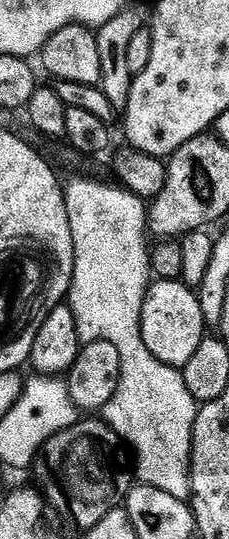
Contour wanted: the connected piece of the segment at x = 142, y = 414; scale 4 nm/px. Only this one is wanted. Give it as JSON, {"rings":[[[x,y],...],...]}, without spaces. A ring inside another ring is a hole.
{"rings":[[[80,176],[77,180],[67,181],[64,188],[64,201],[68,207],[70,230],[74,234],[74,274],[70,307],[78,334],[84,344],[105,340],[118,346],[118,354],[122,354],[122,370],[124,371],[116,399],[102,409],[104,423],[116,429],[121,441],[132,443],[136,451],[136,460],[140,463],[139,483],[149,484],[158,490],[166,490],[174,498],[187,501],[192,494],[192,431],[198,411],[198,401],[186,388],[183,375],[168,364],[158,362],[150,350],[146,350],[146,342],[142,338],[140,319],[144,298],[150,287],[150,248],[144,241],[146,237],[146,204],[140,197],[115,183],[103,184],[100,180],[87,180]]]}

